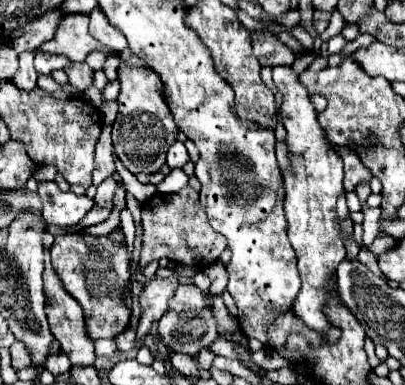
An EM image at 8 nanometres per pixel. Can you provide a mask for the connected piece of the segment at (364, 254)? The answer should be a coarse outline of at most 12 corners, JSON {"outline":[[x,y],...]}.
{"outline":[[362,247],[357,256],[375,275],[384,276],[378,257]]}

